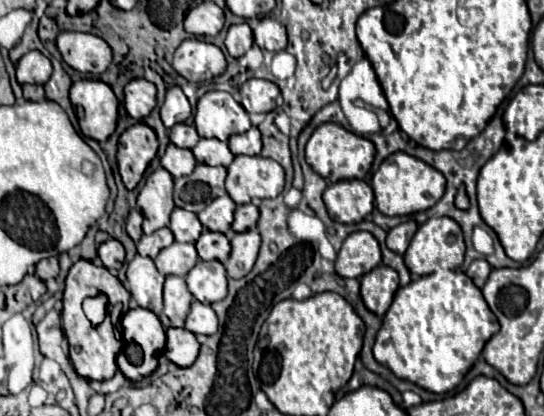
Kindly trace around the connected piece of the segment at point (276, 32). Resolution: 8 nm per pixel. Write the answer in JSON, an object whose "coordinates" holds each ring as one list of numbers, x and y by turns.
{"coordinates":[[262,18,254,28,254,42,270,52,280,52,286,48,286,28,274,18]]}

